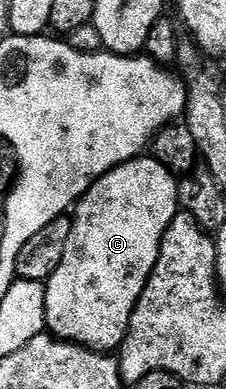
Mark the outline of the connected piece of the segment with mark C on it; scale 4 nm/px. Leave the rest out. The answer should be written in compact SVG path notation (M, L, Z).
M142 156L132 158L129 162L124 162L115 167L111 172L107 172L103 177L94 182L93 187L81 197L81 201L76 203L75 211L72 215L73 227L71 228L71 240L67 240L67 252L63 252L63 260L59 260L59 268L49 277L45 288L45 324L48 333L55 338L60 338L62 342L75 342L79 346L88 346L91 350L102 352L113 352L121 347L123 340L129 331L131 316L139 296L143 296L143 288L147 280L153 275L155 264L159 260L159 248L171 220L179 212L177 201L178 175L163 165L160 160L152 156Z

